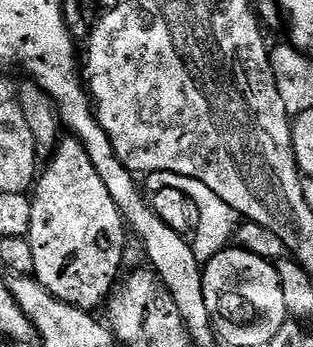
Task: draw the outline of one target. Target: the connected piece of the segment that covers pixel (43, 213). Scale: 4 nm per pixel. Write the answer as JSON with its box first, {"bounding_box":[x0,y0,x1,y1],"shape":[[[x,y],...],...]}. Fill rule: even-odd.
{"bounding_box":[27,134,130,312],"shape":[[[68,134],[61,139],[60,147],[52,159],[43,165],[30,199],[32,209],[27,238],[34,253],[34,279],[50,290],[54,298],[81,308],[83,312],[92,312],[99,304],[101,307],[118,283],[120,267],[124,264],[124,247],[128,244],[130,232],[118,206],[114,206],[114,198],[110,198],[110,190],[106,190],[98,170],[94,170],[90,154],[86,154],[82,142],[75,136]]]}

